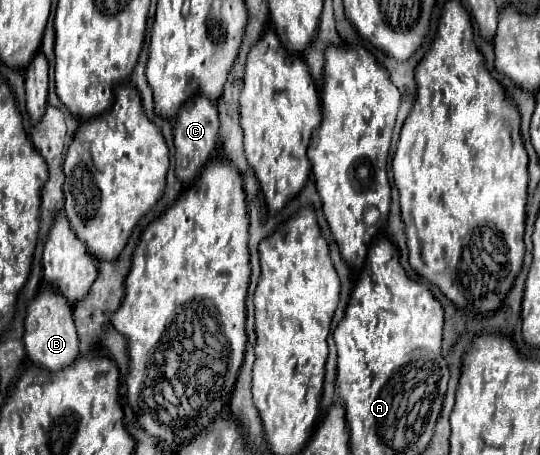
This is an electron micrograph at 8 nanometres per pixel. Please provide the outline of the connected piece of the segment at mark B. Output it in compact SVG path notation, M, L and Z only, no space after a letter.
M47 286L39 290L35 300L31 300L27 306L23 342L27 348L27 356L35 364L51 372L57 372L59 368L69 366L79 356L79 338L77 338L77 330L73 324L73 306L65 302L63 294L57 294L57 290L47 288Z

